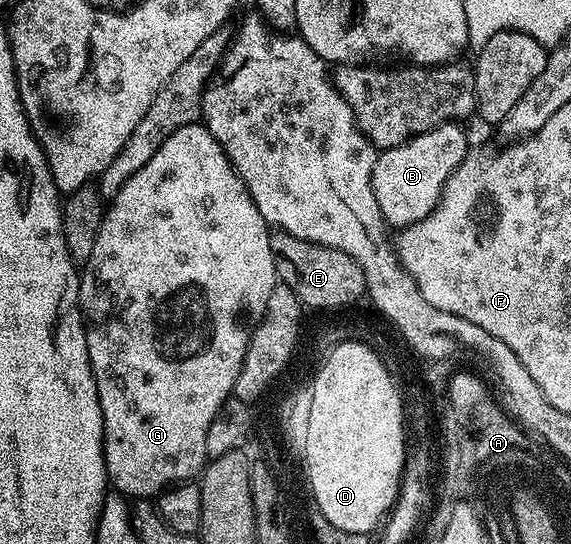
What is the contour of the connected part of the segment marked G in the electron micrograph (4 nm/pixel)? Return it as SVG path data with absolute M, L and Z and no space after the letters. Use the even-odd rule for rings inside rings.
M198 121L177 128L177 132L173 132L173 136L169 136L165 144L157 148L157 152L153 152L149 162L137 168L137 172L133 172L133 176L129 176L129 180L125 180L114 198L110 199L103 215L103 223L97 232L97 241L93 244L93 253L81 270L79 305L83 307L91 371L97 384L97 400L101 404L107 481L128 499L154 499L164 490L194 479L208 461L205 436L209 436L209 424L213 424L213 416L217 416L219 409L232 397L237 372L241 372L252 329L263 318L269 304L269 292L273 292L277 285L271 235L267 221L263 219L261 212L257 212L253 196L249 196L241 176L225 156L221 144L217 144L206 125Z

